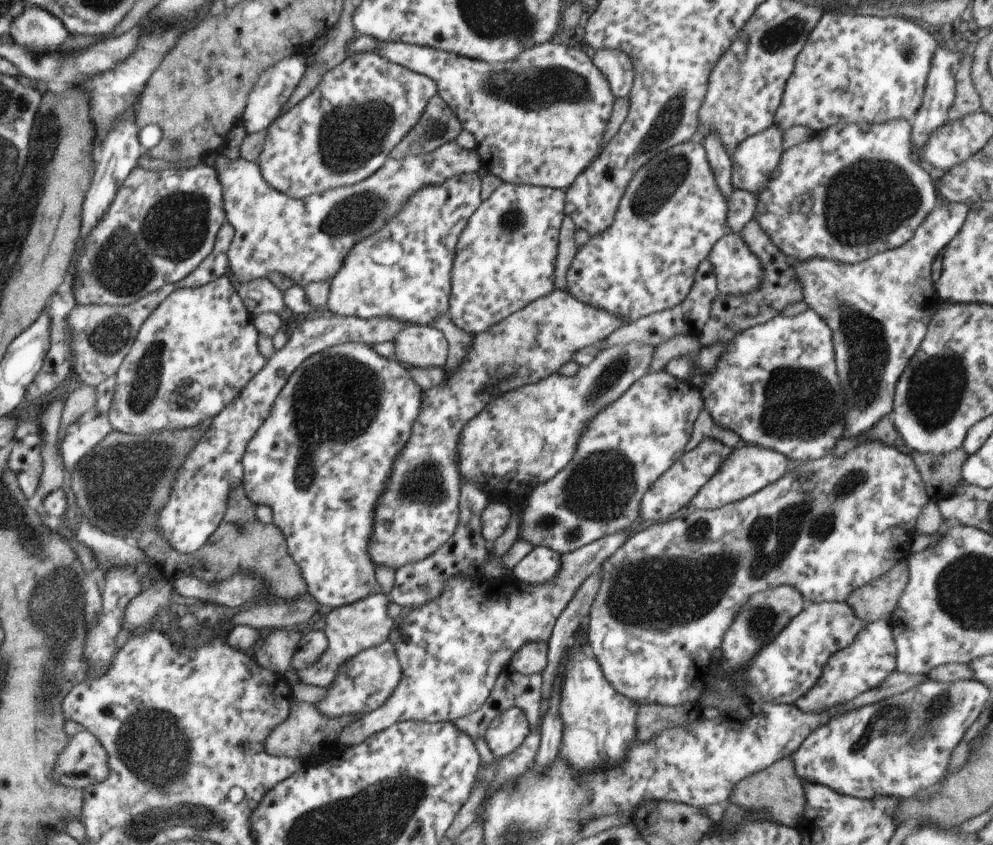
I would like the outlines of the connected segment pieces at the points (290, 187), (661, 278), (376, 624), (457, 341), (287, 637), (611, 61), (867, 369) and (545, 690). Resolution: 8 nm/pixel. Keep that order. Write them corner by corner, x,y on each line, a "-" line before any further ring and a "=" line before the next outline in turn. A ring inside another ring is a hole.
376,53
348,55
332,70
324,73
320,84
308,96
271,124
257,163
272,188
295,199
356,184
379,170
390,151
419,122
428,101
436,94
436,81
426,75
411,71
=
696,138
686,141
668,148
660,154
655,154
638,172
632,177
629,185
626,187
623,197
620,199
618,210
616,211
613,223
606,231
595,234
585,242
576,253
573,261
566,274
566,289
568,294
572,295
582,304
602,309
603,311
612,313
621,317
626,323
634,322
642,317
651,315
652,313
662,312
674,308
680,304
690,292
692,288
695,272
698,265
709,256
712,247
725,234
731,232
727,224
727,200
720,192
712,169
710,168
707,152
703,147
703,143
=
377,591
368,598
351,605
336,607
329,612
325,617
326,625
323,629
327,638
327,649
313,665
306,666
299,672
295,672
299,680
326,689
334,680
337,670
345,660
351,659
355,654
363,650
382,644
385,640
389,640
390,633
397,621
388,617
388,612
386,612
388,601
390,601
388,596
384,596
=
448,311
444,314
436,316
436,318
429,322
430,328
440,329
444,333
446,342
448,343
448,356
444,365
444,370
448,377
452,376
452,373
457,369
463,357
466,355
467,350
472,344
474,335
460,330
456,326
451,318
=
277,630
263,640
254,658
272,672
285,674
290,670
292,655
302,638
300,631
=
598,49
592,60
608,80
615,98
628,98
635,75
631,58
614,49
=
964,203
938,204
906,244
853,265
819,258
802,263
789,258
802,283
803,301
824,319
832,331
836,372
848,408
843,414
844,438
858,439
866,435
880,419
890,416
896,383
927,335
930,319
942,301
930,277
933,259
958,234
969,208
970,205
=
602,568
598,570
598,572
594,572
594,574
590,575
586,580
578,587
578,590
574,593
572,600
568,603
568,606
564,608
562,614
558,617
556,624
553,628
552,636
548,642
549,650
547,652
547,661
548,664
546,668
541,672
543,676
543,683
541,686
543,701
542,701
542,713
540,719
540,727
541,720
545,715
545,712
549,709
549,696
551,695
551,688
553,687
553,682
557,672
559,671
559,664
561,658
563,657
563,652
567,647
568,640
573,636
574,632
582,625
589,624
589,614
592,612
592,603
597,596
597,592
601,587
601,580
603,579

